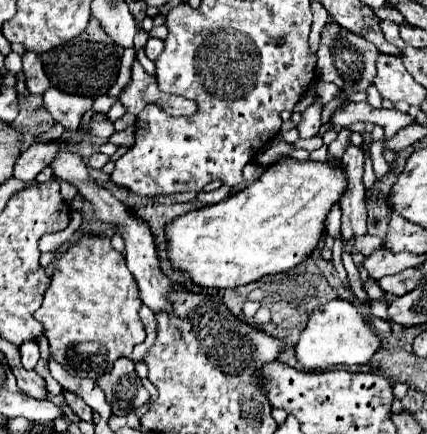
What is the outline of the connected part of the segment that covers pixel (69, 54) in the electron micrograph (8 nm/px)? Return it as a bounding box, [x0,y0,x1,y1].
[41,17,123,99]

